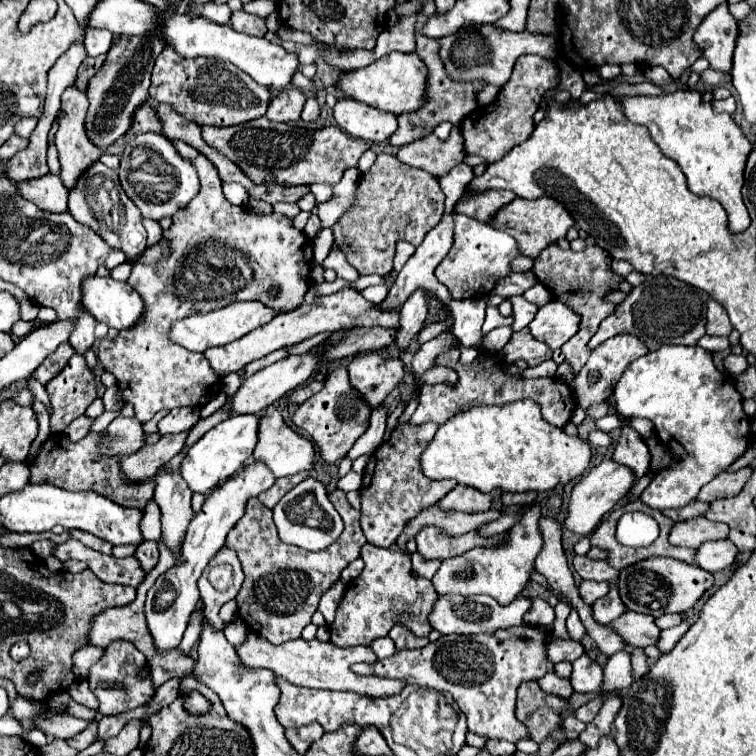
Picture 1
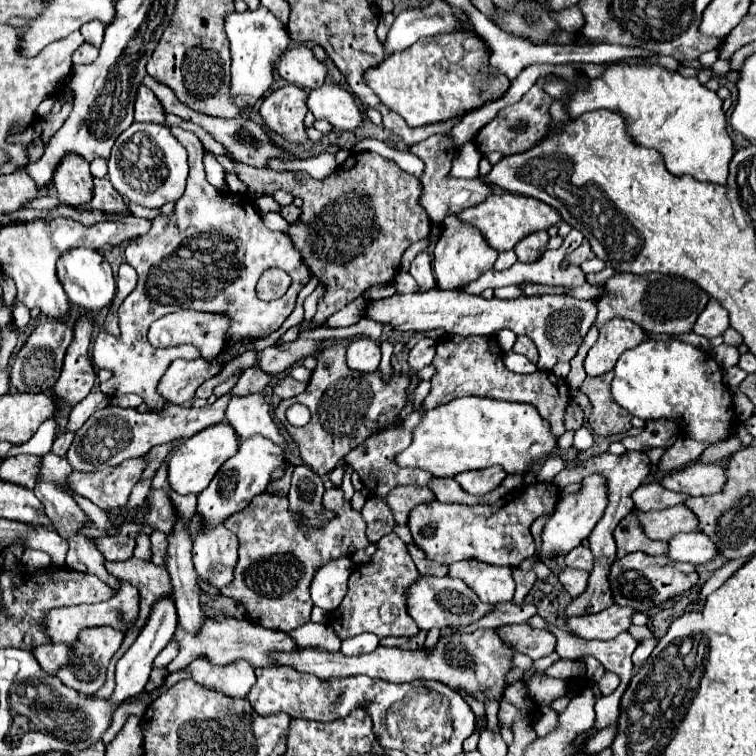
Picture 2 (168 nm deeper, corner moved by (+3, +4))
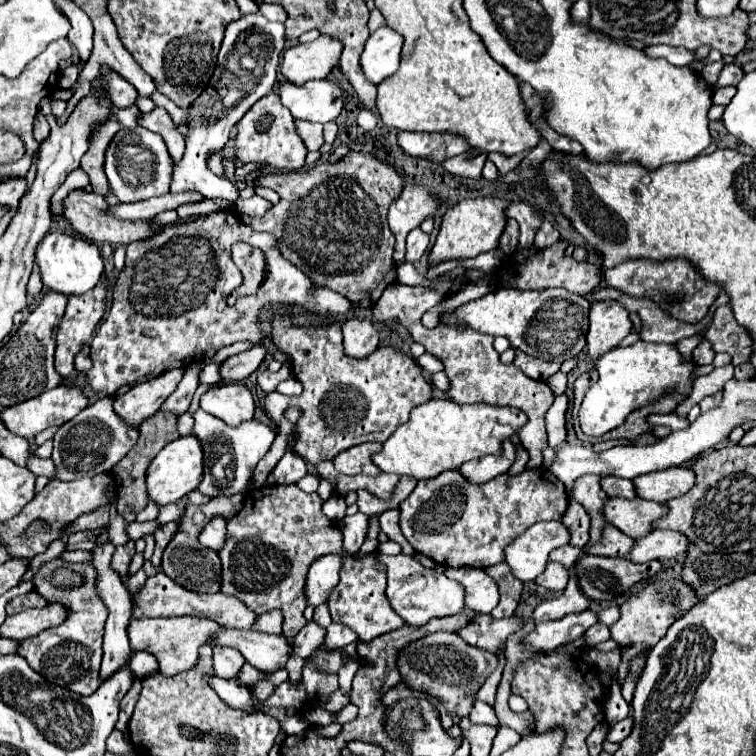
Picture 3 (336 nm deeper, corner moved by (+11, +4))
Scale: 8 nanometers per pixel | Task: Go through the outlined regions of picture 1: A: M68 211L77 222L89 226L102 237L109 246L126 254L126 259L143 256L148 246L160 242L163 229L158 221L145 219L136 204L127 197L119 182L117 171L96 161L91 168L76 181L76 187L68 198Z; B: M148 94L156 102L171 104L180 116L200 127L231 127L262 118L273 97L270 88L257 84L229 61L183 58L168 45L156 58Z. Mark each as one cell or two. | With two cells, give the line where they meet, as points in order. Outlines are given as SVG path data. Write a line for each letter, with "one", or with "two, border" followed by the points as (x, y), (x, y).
A: two, border (143, 217), (141, 221), (146, 232), (145, 241), (147, 247)
B: one

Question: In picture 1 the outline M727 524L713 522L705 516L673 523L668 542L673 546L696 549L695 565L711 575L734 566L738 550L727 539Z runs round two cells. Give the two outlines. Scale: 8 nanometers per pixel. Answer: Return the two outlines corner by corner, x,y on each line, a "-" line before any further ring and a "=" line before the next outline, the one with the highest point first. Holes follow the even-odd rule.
705,516
673,523
668,542
673,546
699,549
701,544
709,541
727,539
727,524
713,522
=
729,539
709,541
696,549
695,565
713,575
714,572
734,566
737,554
737,547

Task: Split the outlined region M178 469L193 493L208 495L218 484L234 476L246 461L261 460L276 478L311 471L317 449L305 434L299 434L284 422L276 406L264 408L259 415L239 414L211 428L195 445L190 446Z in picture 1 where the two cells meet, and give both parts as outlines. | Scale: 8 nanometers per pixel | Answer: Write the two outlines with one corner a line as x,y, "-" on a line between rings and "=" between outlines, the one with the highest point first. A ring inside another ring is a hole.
276,406
264,408
258,415
258,440
251,459
261,460
276,478
298,475
298,472
311,471
317,449
305,434
299,434
284,422
=
239,414
227,418
211,428
195,445
190,446
178,469
179,474
193,493
208,495
218,484
234,476
251,460
258,440
259,417
253,414

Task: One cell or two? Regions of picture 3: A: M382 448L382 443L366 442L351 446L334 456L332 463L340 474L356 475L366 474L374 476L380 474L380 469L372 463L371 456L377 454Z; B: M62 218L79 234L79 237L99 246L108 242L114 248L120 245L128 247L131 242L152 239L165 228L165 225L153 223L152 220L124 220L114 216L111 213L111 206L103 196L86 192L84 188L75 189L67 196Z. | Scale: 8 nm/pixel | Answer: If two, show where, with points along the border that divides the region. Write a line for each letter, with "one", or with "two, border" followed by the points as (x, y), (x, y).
A: one
B: one

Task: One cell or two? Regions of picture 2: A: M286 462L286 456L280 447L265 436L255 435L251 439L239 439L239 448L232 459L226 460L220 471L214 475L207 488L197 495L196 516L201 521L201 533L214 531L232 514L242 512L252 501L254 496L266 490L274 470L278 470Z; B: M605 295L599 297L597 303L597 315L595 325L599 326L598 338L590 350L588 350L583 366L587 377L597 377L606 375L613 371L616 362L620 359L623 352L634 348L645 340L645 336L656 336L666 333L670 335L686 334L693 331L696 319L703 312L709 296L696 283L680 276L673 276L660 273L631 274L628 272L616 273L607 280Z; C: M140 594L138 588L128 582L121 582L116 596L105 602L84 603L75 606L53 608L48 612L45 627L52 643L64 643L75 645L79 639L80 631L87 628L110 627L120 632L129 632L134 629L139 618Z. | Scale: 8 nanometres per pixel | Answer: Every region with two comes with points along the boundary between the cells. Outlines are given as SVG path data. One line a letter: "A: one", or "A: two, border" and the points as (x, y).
A: one
B: two, border (599, 327), (616, 316), (630, 319), (645, 335)
C: one

